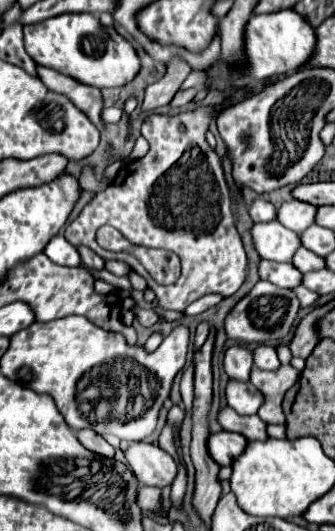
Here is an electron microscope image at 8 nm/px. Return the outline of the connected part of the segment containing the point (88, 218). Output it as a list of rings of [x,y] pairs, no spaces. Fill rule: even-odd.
[[[271,79],[239,89],[231,95],[231,101],[227,99],[217,107],[197,107],[195,111],[185,111],[173,117],[147,117],[141,135],[149,143],[149,153],[143,159],[131,161],[119,169],[115,181],[109,183],[107,189],[99,191],[85,205],[79,217],[67,225],[65,239],[71,245],[91,247],[103,259],[125,261],[147,281],[149,289],[155,291],[163,309],[185,311],[187,305],[209,293],[231,297],[247,277],[247,257],[233,225],[231,195],[219,169],[219,157],[207,145],[205,133],[213,115],[219,115],[223,109],[261,93],[267,85],[271,85]],[[179,125],[183,125],[183,131]],[[101,225],[119,229],[133,245],[173,251],[181,259],[181,277],[173,285],[159,285],[131,253],[101,249],[95,241],[95,233]]]

